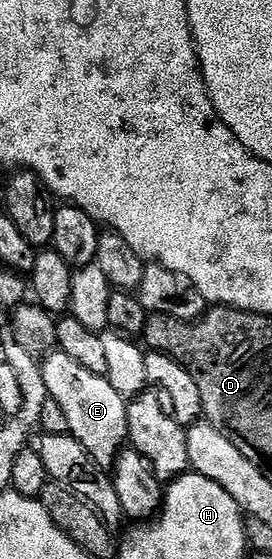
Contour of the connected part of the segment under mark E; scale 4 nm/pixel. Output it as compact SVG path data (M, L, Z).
M54 351L41 361L43 383L47 383L50 402L61 408L65 416L64 428L103 468L112 470L117 456L126 448L129 439L129 407L126 398L111 387L108 377L100 377L87 367L79 367L71 355Z

